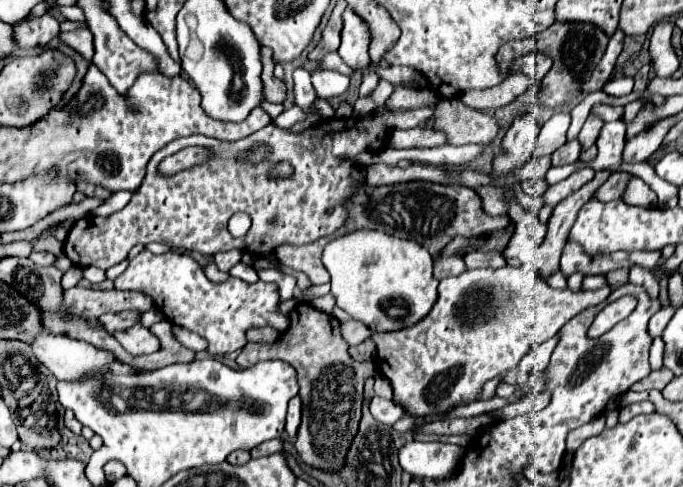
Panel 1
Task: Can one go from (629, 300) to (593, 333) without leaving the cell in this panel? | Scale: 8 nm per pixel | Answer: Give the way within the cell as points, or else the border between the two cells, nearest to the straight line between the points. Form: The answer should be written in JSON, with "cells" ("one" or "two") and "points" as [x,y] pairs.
{"cells":"one","points":[[610,313]]}

